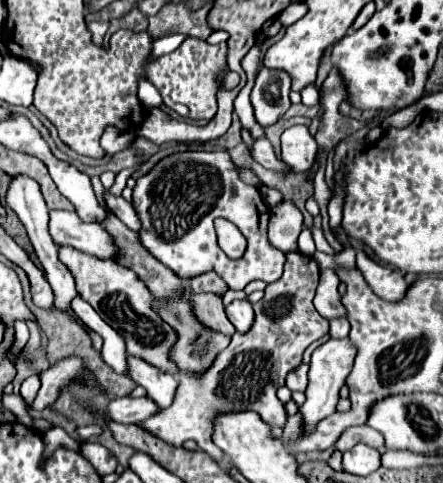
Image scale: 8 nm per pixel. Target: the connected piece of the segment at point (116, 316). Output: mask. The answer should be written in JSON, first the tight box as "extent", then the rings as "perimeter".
{"extent":[59,246,177,374],"perimeter":[[[59,246],[59,258],[73,274],[77,294],[83,300],[87,300],[93,306],[93,310],[113,330],[117,330],[123,336],[127,344],[127,352],[131,356],[139,356],[145,362],[159,366],[163,372],[177,374],[177,366],[173,366],[173,362],[169,360],[169,350],[177,342],[177,334],[171,326],[161,322],[161,318],[153,312],[151,308],[155,300],[153,294],[149,294],[147,286],[141,280],[137,280],[137,276],[129,268],[123,268],[117,262],[105,262],[89,254],[81,254],[71,246]]]}

